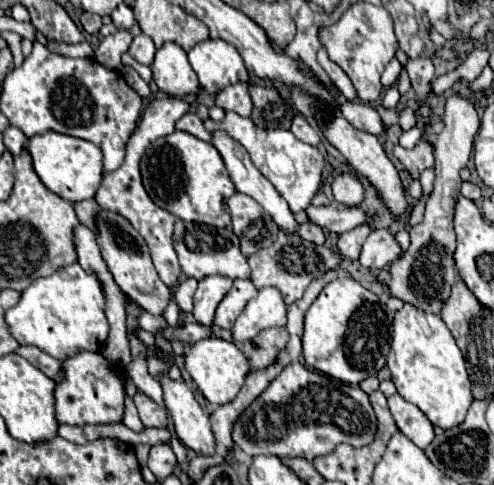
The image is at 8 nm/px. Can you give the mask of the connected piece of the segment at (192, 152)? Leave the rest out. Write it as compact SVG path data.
M179 130L161 136L143 154L141 176L149 198L177 218L185 222L211 224L215 228L223 228L231 222L225 200L235 194L235 186L213 144Z

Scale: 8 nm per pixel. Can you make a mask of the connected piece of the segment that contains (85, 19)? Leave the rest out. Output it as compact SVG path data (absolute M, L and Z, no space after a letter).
M83 12L81 14L81 26L83 26L85 32L95 34L101 28L101 16L99 14L91 14L91 12Z

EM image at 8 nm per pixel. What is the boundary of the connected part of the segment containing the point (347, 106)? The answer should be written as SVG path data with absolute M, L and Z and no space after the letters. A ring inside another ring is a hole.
M345 102L341 106L341 112L349 120L349 124L355 126L357 130L365 130L365 132L375 134L375 136L381 136L385 130L383 120L379 118L377 110L363 104L363 102Z

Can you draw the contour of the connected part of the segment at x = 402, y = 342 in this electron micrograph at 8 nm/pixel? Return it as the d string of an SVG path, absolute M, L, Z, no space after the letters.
M405 304L403 310L395 314L387 368L391 370L391 382L397 386L397 392L407 402L415 404L433 426L447 430L465 420L465 414L473 402L471 382L463 352L455 344L455 338L443 324L441 316L431 316Z

